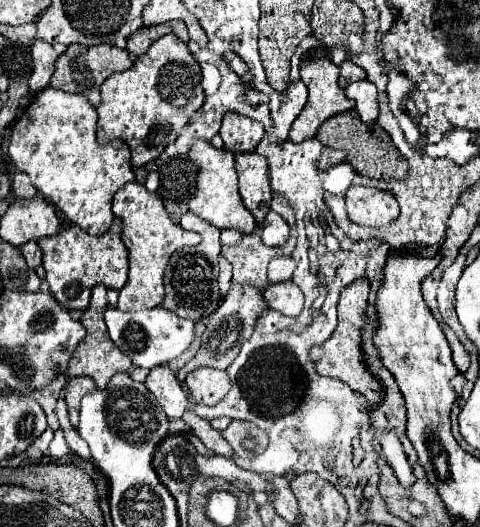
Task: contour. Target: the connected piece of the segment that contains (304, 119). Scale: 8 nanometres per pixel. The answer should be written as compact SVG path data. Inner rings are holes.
M316 59L316 61L300 67L300 77L304 81L304 85L308 87L308 101L306 101L306 107L302 109L302 113L292 123L292 129L290 129L290 141L294 141L294 143L300 143L300 141L316 137L318 127L326 119L330 119L330 117L334 117L338 113L344 113L348 109L354 109L354 101L344 95L342 87L338 87L340 69L330 59Z

